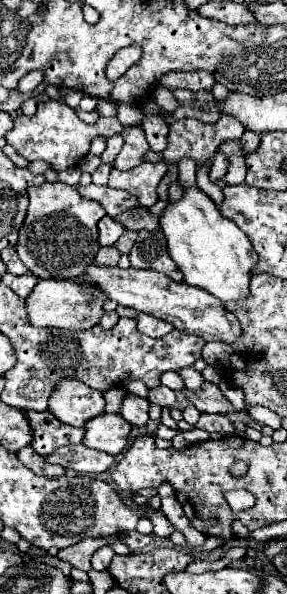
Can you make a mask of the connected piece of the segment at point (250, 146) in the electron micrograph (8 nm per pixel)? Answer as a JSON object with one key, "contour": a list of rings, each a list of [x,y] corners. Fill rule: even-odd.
{"contour":[[[245,130],[245,134],[239,138],[239,144],[241,144],[241,152],[243,152],[243,156],[247,156],[251,150],[255,152],[255,150],[259,148],[259,142],[261,142],[259,136],[255,136],[253,132]]]}

